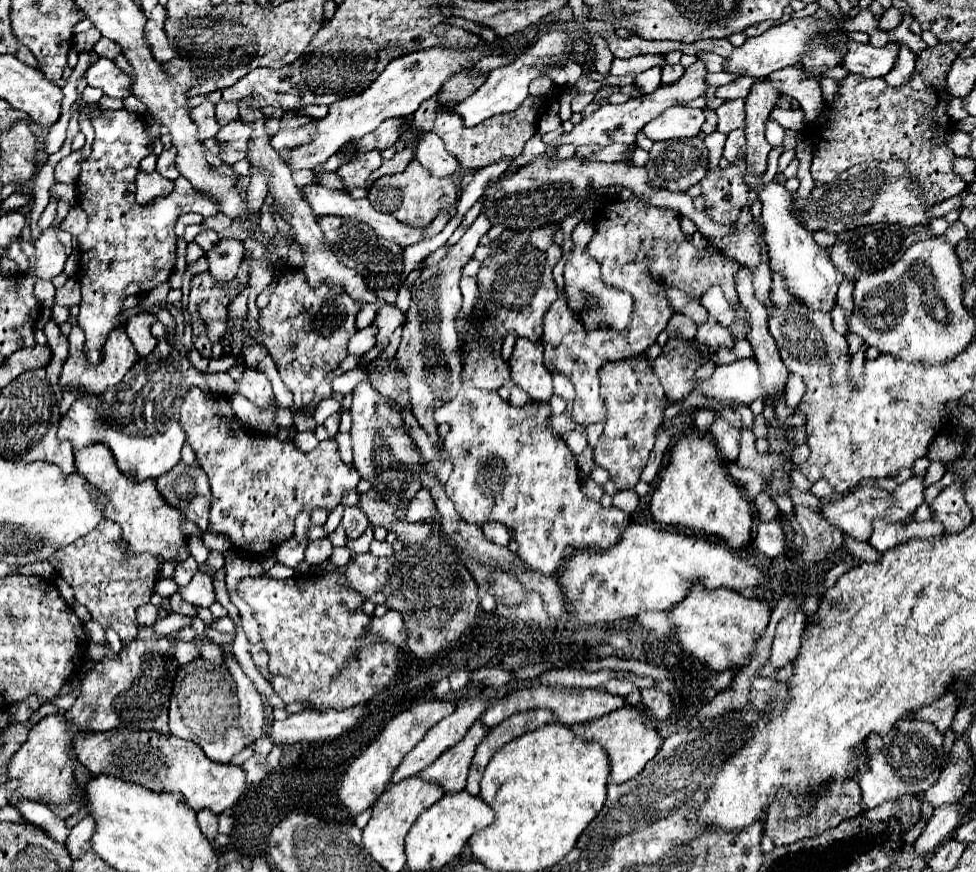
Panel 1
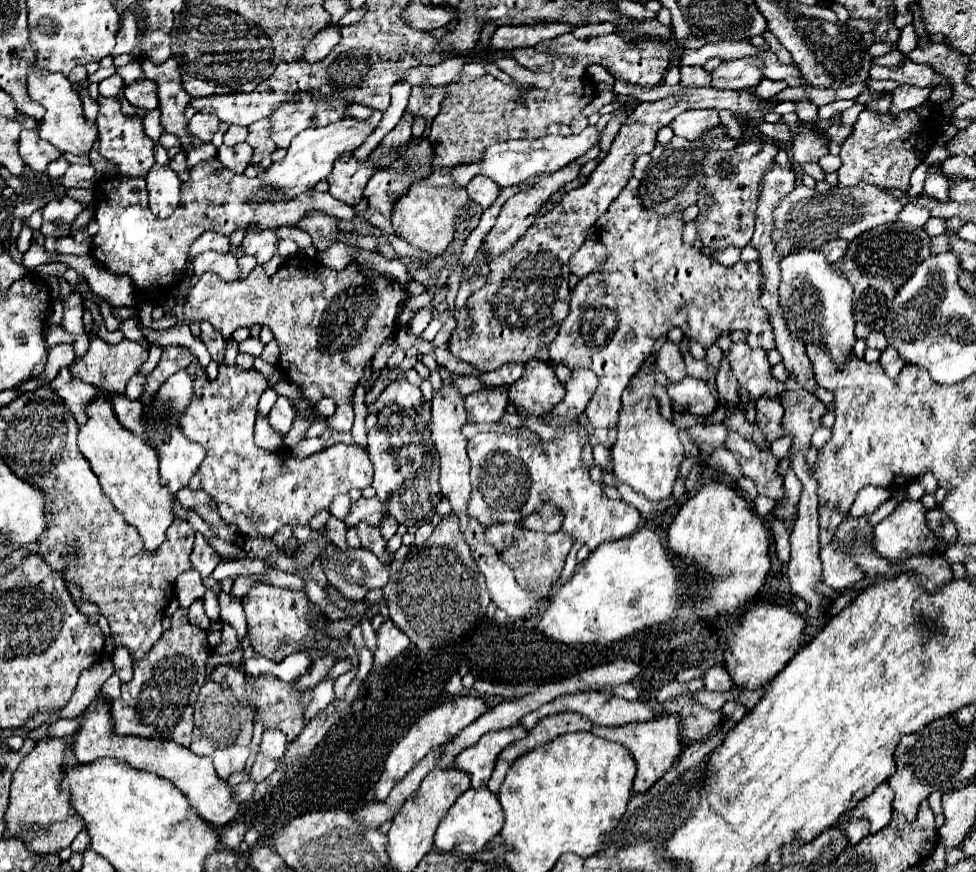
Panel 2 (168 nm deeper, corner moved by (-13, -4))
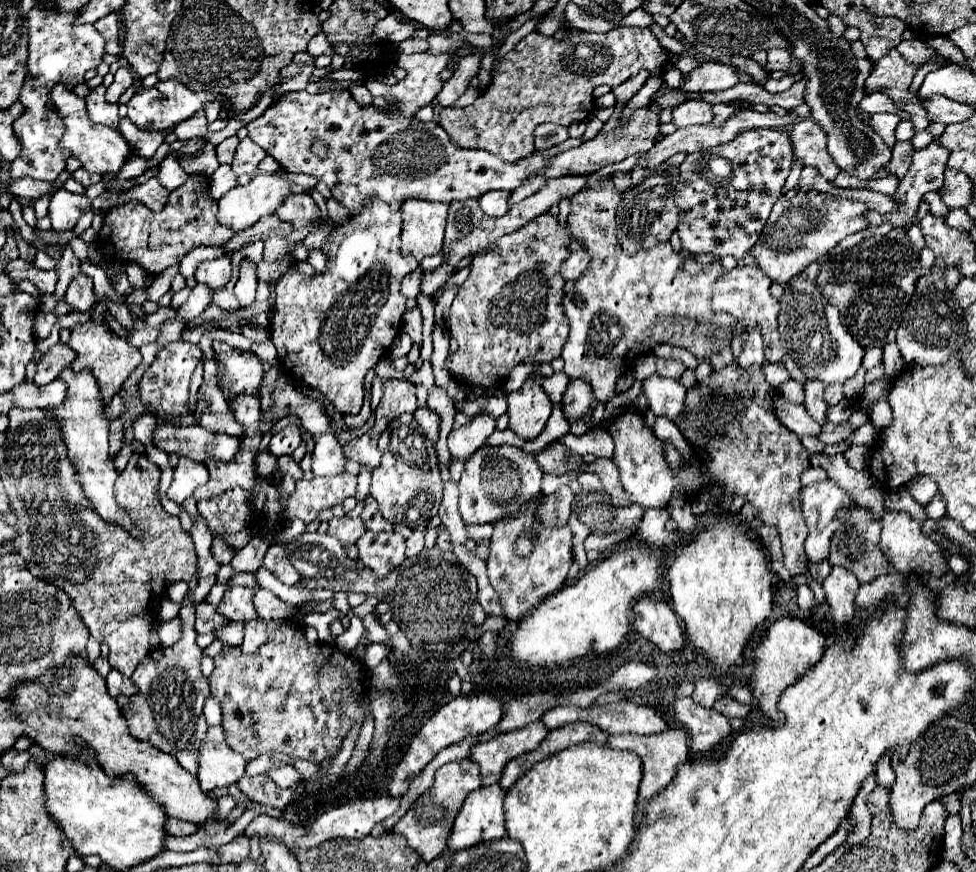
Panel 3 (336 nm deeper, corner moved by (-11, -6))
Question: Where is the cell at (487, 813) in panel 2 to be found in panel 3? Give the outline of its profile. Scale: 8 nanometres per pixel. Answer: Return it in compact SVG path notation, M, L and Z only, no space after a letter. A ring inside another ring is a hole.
M499 783L489 785L489 787L479 787L467 795L463 801L463 807L459 809L453 829L447 837L447 849L451 853L469 849L481 841L491 841L491 839L501 839L505 835L505 817L503 817L503 797L505 791L501 791Z

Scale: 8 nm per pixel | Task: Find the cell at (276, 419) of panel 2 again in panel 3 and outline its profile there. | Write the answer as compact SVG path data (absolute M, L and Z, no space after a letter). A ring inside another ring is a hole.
M297 425L293 429L281 429L279 433L275 433L271 437L269 443L269 451L277 457L281 455L291 455L295 451L295 447L301 443L301 431L297 429Z

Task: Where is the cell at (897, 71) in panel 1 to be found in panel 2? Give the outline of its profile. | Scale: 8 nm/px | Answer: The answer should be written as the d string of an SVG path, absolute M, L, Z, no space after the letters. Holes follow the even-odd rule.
M903 85L903 87L899 87L899 89L893 91L891 113L897 115L899 111L907 111L907 109L913 109L913 107L917 107L917 105L923 105L923 103L929 99L929 95L931 95L929 89Z

